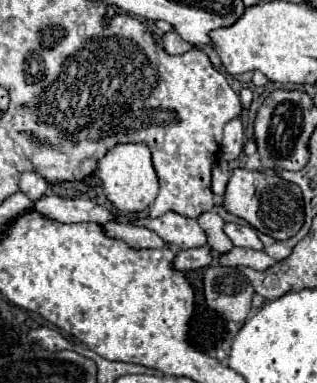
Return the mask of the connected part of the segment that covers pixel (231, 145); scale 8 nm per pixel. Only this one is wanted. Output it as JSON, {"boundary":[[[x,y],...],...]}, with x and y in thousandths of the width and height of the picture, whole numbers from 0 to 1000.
{"boundary":[[[741,303],[710,324],[691,407],[716,423],[735,423],[754,413],[760,397],[767,397],[767,324],[760,324],[760,303]]]}

